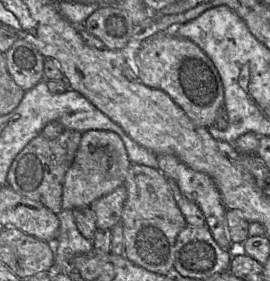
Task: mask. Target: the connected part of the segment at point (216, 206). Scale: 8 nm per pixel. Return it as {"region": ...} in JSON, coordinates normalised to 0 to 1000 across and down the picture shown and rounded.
{"region":[[[633,548],[581,552],[585,601],[619,630],[641,637],[674,690],[700,712],[726,722],[752,754],[763,779],[763,804],[774,811],[789,847],[815,879],[848,893],[856,854],[841,826],[837,751],[819,690],[778,626],[752,612],[722,609]]]}

